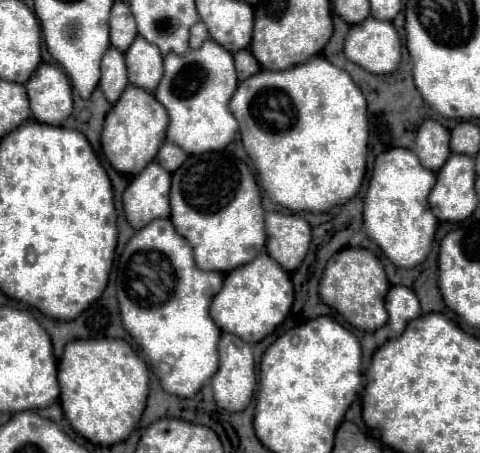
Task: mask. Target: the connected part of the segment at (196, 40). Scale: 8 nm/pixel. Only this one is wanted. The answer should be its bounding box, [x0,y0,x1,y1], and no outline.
[189,21,209,49]

